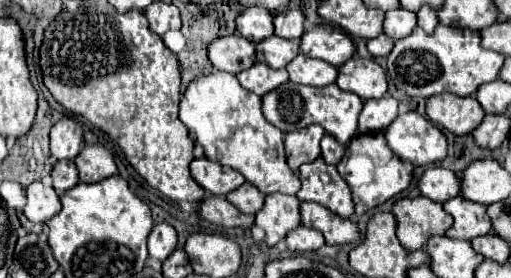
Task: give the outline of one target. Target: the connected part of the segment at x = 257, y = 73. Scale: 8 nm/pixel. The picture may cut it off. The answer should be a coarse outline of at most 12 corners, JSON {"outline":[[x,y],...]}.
{"outline":[[254,63],[236,77],[244,89],[264,95],[288,81],[286,69]]}

